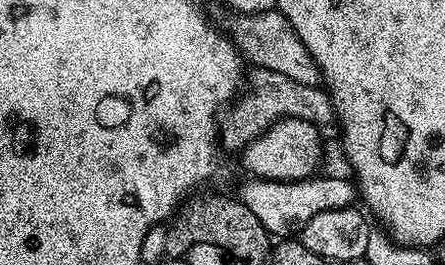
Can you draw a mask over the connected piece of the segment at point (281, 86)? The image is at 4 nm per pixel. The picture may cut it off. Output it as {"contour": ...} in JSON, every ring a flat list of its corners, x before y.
{"contour":[[257,67,252,72,253,74,250,77,248,74,247,77,249,91,245,97,241,95,236,98,237,109,230,108,220,122,219,145,222,150,244,150,255,137,266,133,276,121,282,121,284,117,303,119,318,127,334,124,333,98,324,88,307,87,303,83,295,83,295,79,287,79,287,75,279,75,279,71]]}

